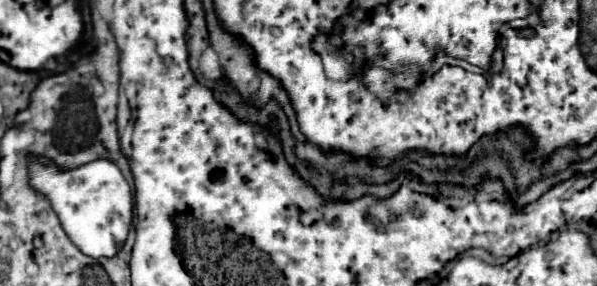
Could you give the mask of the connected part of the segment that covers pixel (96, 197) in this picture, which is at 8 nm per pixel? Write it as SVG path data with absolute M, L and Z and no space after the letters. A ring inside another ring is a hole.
M31 155L27 161L27 175L29 187L51 203L63 231L77 243L82 253L94 259L119 253L133 221L133 195L115 163L97 159L77 169L63 169L43 155ZM73 177L77 177L75 189L71 185Z

